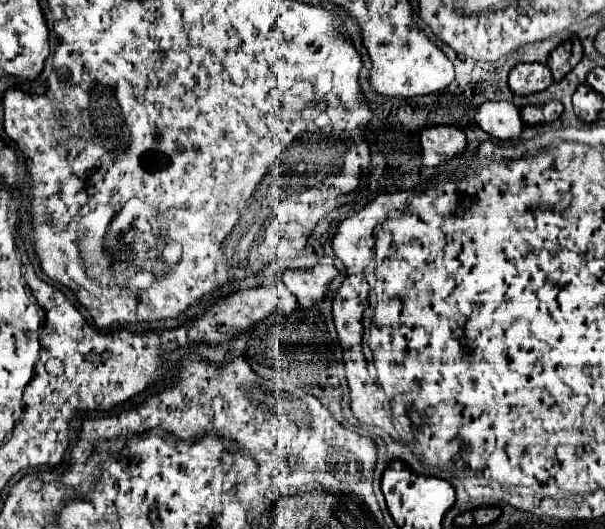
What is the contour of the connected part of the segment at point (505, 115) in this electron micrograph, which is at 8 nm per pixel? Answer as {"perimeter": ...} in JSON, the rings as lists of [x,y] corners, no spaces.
{"perimeter":[[[483,102],[483,106],[475,110],[475,122],[481,130],[499,140],[517,138],[523,130],[523,120],[513,102]]]}

